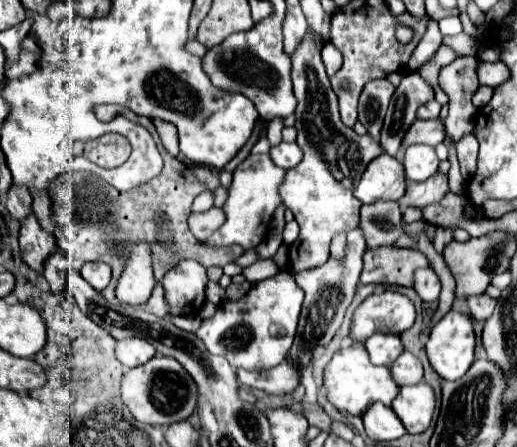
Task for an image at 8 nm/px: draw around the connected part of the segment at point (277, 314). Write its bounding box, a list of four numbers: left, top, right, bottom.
[196,271,304,369]

